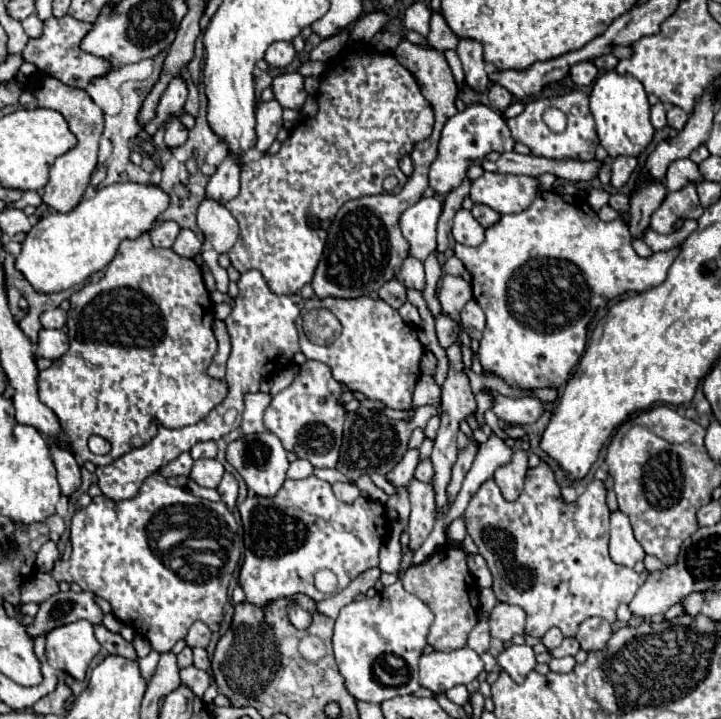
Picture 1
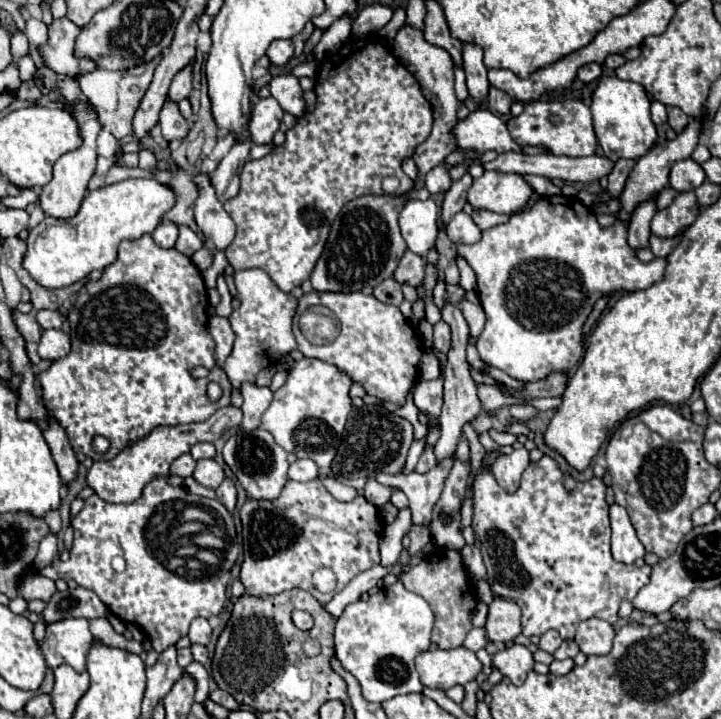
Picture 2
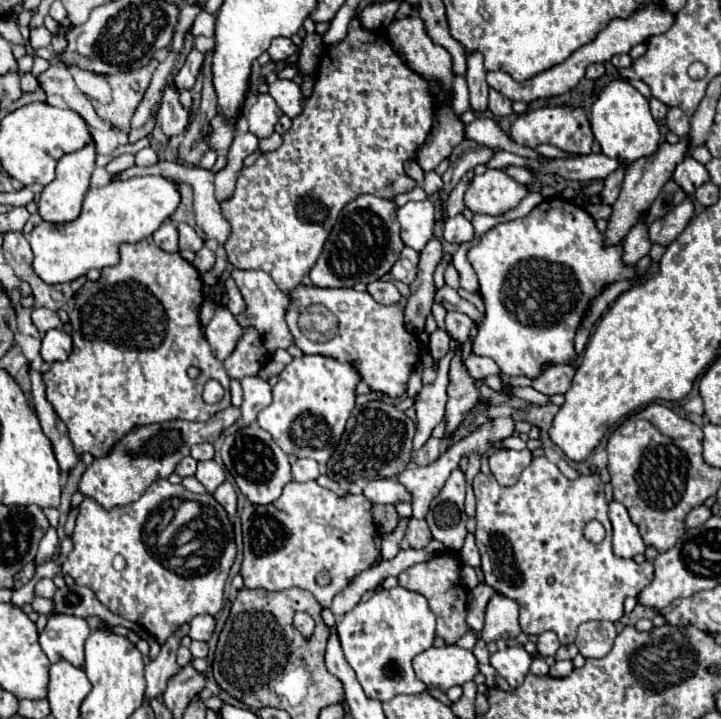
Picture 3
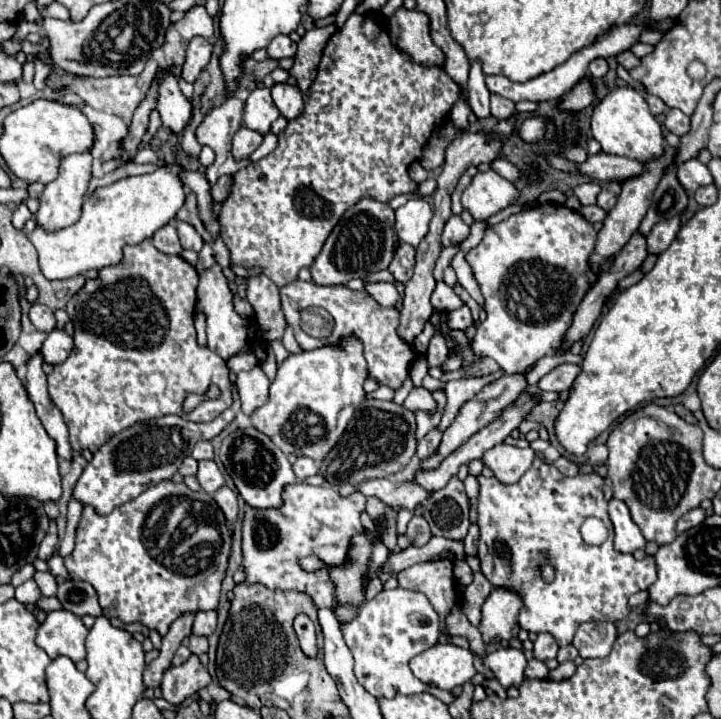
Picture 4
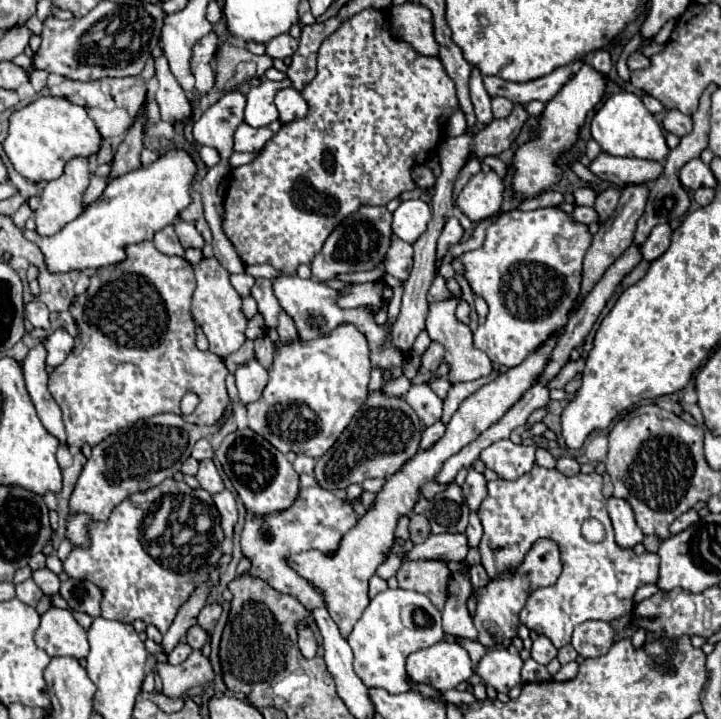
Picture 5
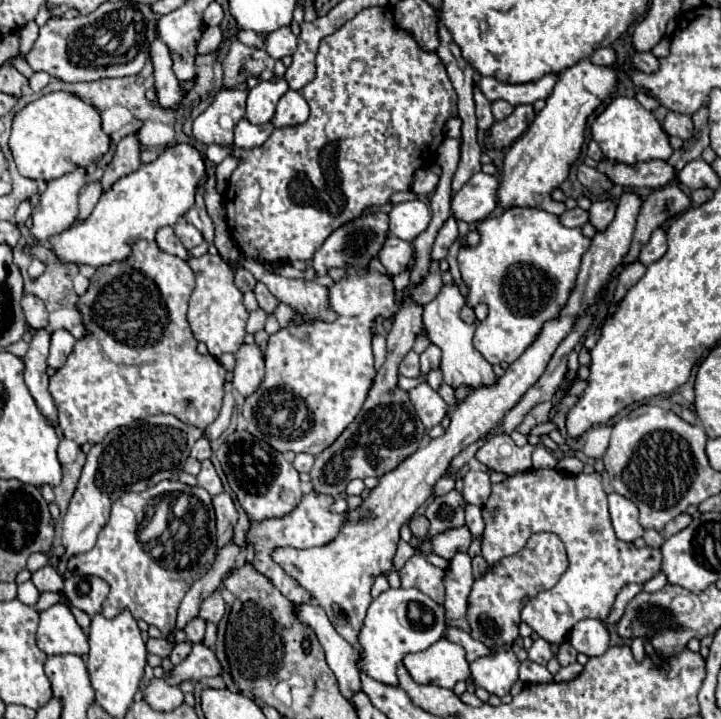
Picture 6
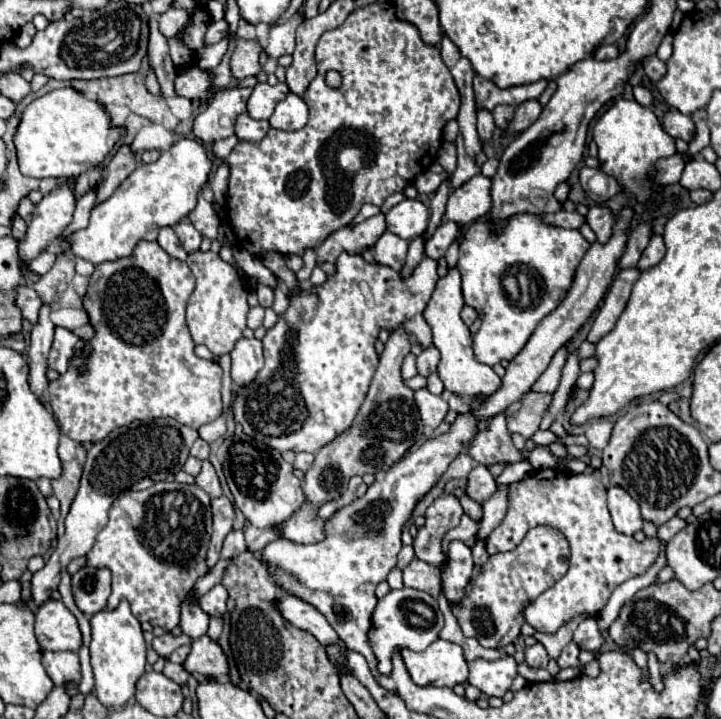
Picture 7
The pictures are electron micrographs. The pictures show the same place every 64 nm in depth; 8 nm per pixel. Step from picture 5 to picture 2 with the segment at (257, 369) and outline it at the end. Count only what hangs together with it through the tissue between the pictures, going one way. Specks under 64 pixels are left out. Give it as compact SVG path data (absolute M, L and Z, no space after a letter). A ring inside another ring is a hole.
M244 384L242 398L244 398L244 404L242 404L242 412L244 412L242 430L250 432L250 430L260 428L260 418L272 402L270 388L260 388L256 384Z

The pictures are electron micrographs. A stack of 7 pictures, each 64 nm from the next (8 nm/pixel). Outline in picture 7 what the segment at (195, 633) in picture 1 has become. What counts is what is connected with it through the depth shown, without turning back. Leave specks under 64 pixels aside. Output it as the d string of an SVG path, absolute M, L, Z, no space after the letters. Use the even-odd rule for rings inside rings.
M218 584L216 588L212 588L212 592L200 598L200 608L212 618L220 618L226 614L226 600L228 600L228 592L222 584Z

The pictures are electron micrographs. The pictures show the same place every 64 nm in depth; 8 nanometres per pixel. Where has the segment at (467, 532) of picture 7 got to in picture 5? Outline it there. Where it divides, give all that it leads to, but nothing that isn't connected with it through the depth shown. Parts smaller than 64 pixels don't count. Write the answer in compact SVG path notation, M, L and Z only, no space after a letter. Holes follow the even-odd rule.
M432 534L424 544L412 546L404 560L464 560L466 552L468 540L464 534Z

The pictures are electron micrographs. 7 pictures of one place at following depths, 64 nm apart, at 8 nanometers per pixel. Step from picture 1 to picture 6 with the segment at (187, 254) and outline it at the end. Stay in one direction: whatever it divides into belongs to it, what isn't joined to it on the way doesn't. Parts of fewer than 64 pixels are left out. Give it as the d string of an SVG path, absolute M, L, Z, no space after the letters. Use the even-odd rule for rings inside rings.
M186 220L176 222L176 224L174 224L174 232L176 232L176 236L180 238L180 242L184 244L186 250L190 250L190 248L202 244L202 240L204 240L202 234L200 234L192 224L188 224Z

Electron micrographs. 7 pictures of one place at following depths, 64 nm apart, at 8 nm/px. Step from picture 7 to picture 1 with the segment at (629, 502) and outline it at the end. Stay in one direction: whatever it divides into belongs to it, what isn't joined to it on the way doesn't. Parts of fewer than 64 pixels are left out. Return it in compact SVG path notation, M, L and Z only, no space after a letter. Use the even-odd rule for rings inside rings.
M618 510L610 516L610 558L620 564L634 568L636 562L644 560L644 550L632 534L628 518Z

